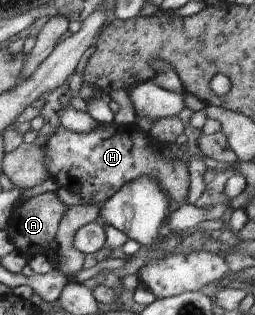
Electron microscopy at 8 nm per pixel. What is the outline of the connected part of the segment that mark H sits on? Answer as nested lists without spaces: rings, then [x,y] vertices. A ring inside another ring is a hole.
[[[108,122],[100,123],[95,130],[87,132],[87,134],[77,134],[77,132],[69,132],[62,125],[57,127],[54,132],[45,136],[45,142],[41,146],[43,150],[43,170],[46,177],[53,180],[59,185],[77,194],[82,202],[80,204],[101,204],[107,202],[125,182],[135,180],[137,176],[151,176],[153,180],[157,180],[159,188],[165,192],[167,196],[167,208],[171,202],[180,202],[187,196],[189,190],[189,172],[185,166],[184,153],[179,148],[174,148],[170,144],[171,137],[152,136],[149,132],[145,132],[136,127],[136,124],[115,124]],[[157,142],[169,145],[173,152],[164,154],[161,148],[157,146]]]

